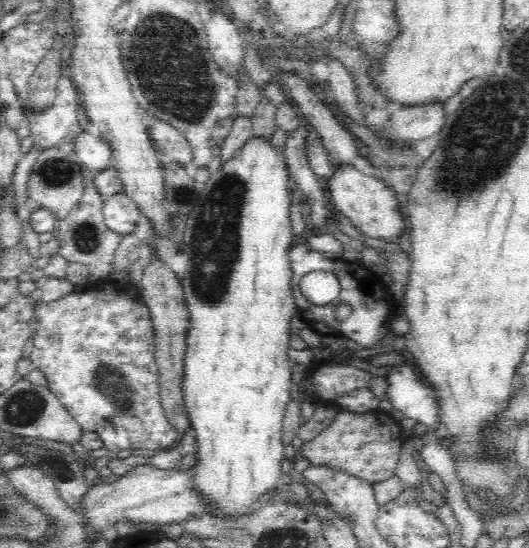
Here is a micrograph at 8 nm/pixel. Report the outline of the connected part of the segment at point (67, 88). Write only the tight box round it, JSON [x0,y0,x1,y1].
[25,74,84,149]

